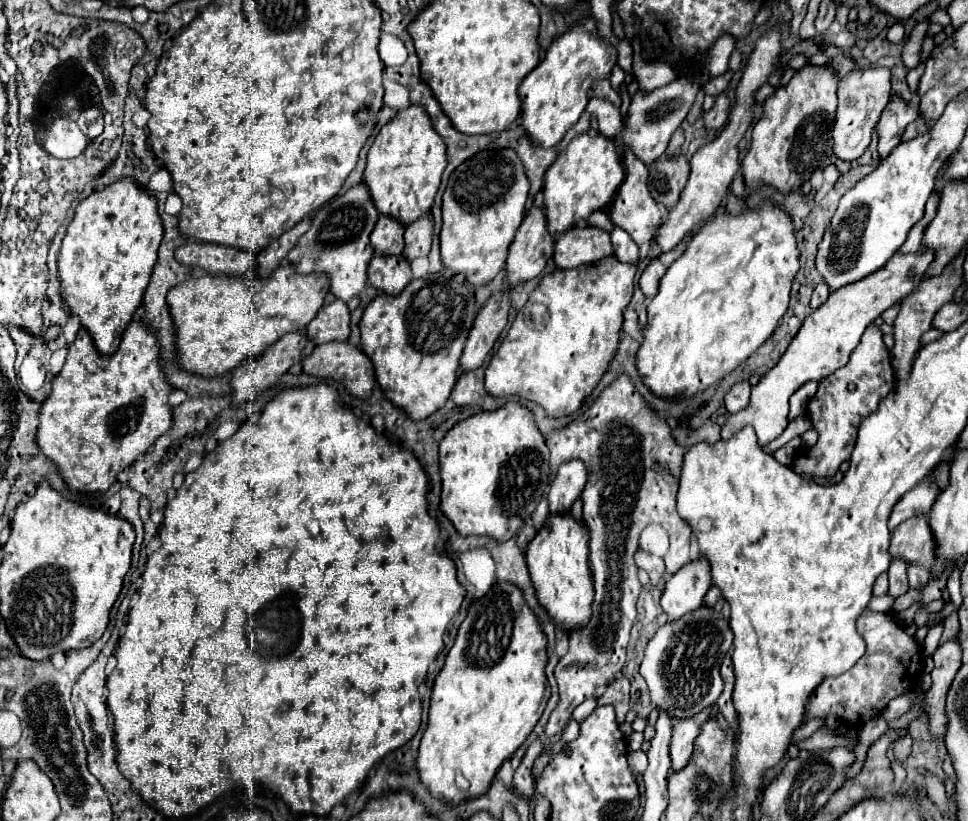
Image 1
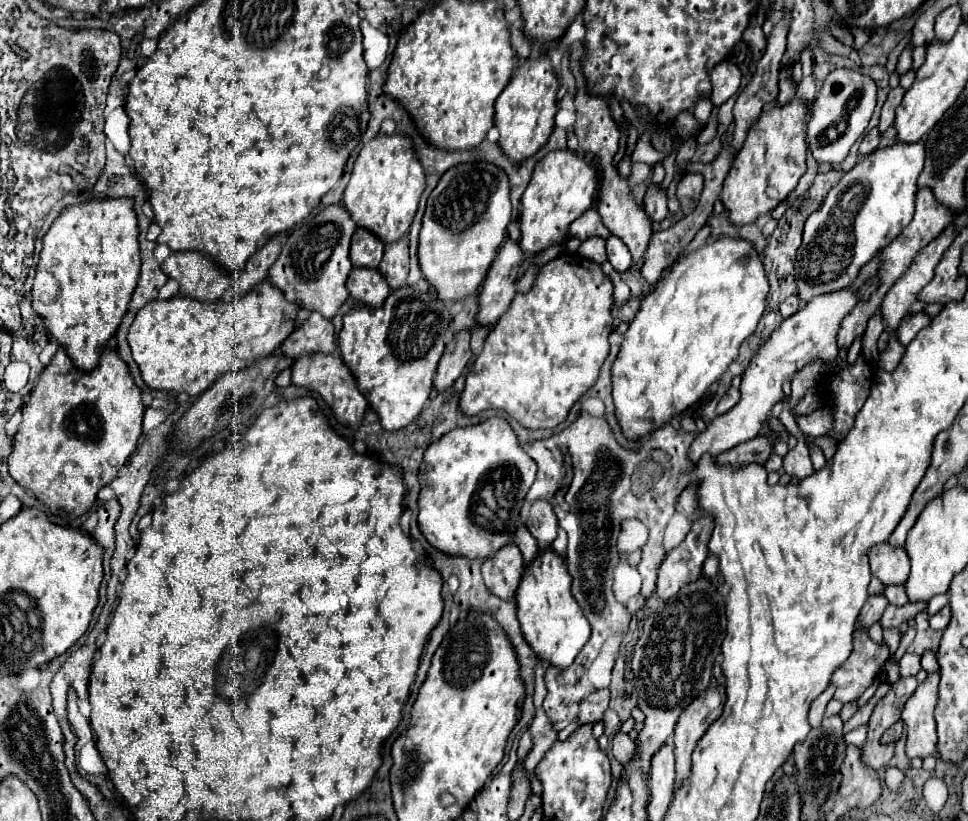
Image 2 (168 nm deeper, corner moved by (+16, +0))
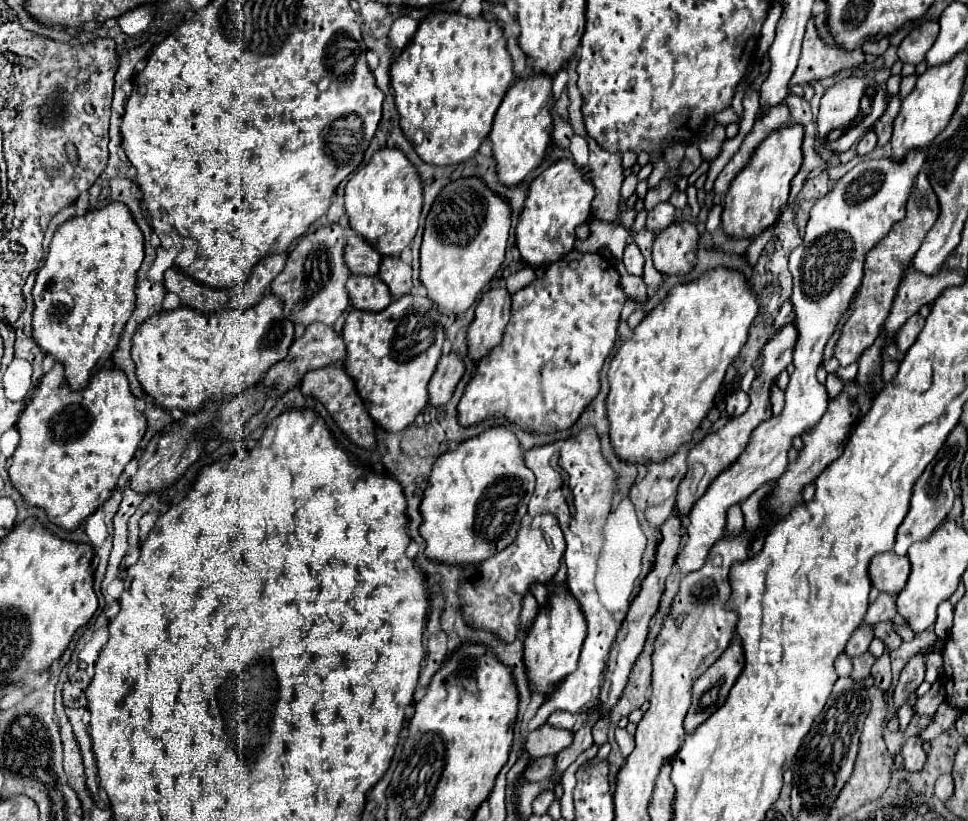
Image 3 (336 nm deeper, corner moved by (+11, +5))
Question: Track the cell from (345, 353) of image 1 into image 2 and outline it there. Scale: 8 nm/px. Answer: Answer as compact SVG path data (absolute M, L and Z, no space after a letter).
M314 353L314 355L302 357L300 361L294 361L294 365L292 365L292 383L320 393L322 399L332 407L334 417L336 417L338 423L348 425L348 427L358 427L362 423L366 407L368 407L368 401L358 391L350 369L344 365L344 361L342 361L342 357L338 353L336 355Z

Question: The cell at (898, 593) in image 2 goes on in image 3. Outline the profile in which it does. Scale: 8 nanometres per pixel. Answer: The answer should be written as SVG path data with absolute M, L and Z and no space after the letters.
M879 594L879 598L869 606L863 624L879 624L883 620L891 620L897 616L897 606L895 606L897 594Z

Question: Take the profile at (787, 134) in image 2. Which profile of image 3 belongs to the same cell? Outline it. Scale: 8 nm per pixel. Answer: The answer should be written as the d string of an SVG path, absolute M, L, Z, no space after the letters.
M791 124L771 132L755 148L747 166L733 178L729 192L725 196L723 222L721 222L721 228L725 230L725 234L733 238L759 236L765 228L777 222L781 214L781 206L785 206L789 198L789 184L793 176L799 172L803 162L803 152L801 152L803 136L805 132L801 124Z

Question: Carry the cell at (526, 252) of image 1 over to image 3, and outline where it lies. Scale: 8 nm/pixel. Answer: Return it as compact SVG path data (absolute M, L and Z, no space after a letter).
M497 282L489 292L483 294L475 320L467 332L469 356L477 362L489 352L493 346L501 342L503 330L511 318L511 294L503 282Z

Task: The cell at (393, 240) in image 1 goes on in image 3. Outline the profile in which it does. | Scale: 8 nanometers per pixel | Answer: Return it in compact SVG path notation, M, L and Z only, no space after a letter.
M351 232L347 236L347 246L345 246L345 264L351 270L351 274L365 274L373 276L379 272L379 262L381 254L373 250L373 246L365 244L361 236Z

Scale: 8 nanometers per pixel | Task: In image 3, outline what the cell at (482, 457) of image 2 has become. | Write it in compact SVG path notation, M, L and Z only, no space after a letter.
M491 426L463 440L455 450L443 452L429 472L429 484L419 508L427 558L467 566L501 552L515 540L533 490L535 476L525 464L517 436L505 426Z

